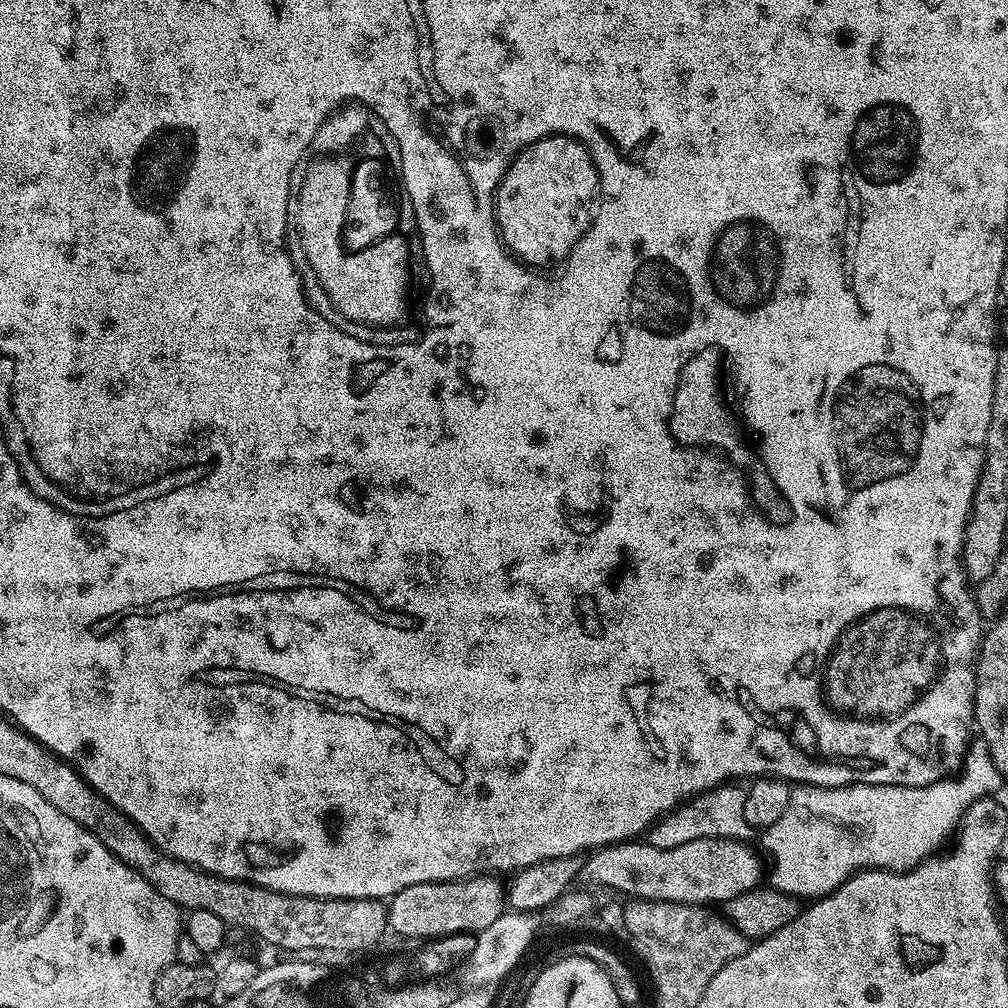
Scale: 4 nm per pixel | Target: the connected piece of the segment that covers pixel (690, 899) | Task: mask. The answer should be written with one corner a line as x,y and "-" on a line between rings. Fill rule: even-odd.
728,839
692,841
688,842
686,845
676,846
674,849
659,849
647,842
625,842
622,844
608,844
605,848
595,849
595,851
593,851
591,855
589,855
587,859
581,863
578,880
579,883
584,886
590,886
586,884
593,884
593,886
596,888
609,888
609,890
612,892
621,892
622,895
628,896
624,898
635,898
638,900
657,900
658,902
666,902
667,904
695,904
697,906
716,906
712,904
717,904
717,906
723,906
727,904
729,900
733,900
742,894
751,892
753,888
757,887
757,885
761,883
762,864
760,868
760,856
755,852
754,849
751,848
751,846
752,844
748,842

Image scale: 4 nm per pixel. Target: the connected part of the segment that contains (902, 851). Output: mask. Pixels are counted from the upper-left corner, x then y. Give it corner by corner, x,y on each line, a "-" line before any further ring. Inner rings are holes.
976,738
969,743
959,772
921,788
881,784
848,784
845,788
815,788
812,784
793,787
790,806
786,806
782,818
763,833
768,856
772,859
772,865
766,868
767,883
777,892
811,902
830,895
857,872
908,872
937,855
953,839
970,806
978,799
995,797
1003,784
1006,784
1005,777
998,774
990,750
986,750
983,740

